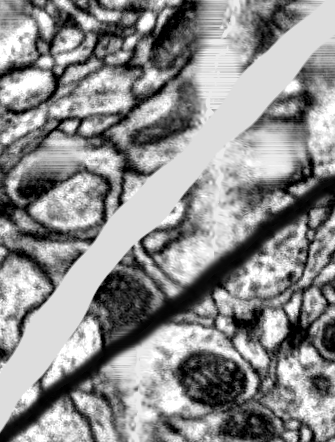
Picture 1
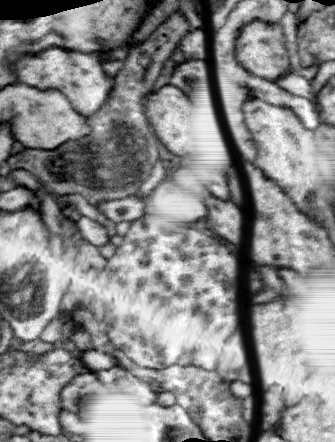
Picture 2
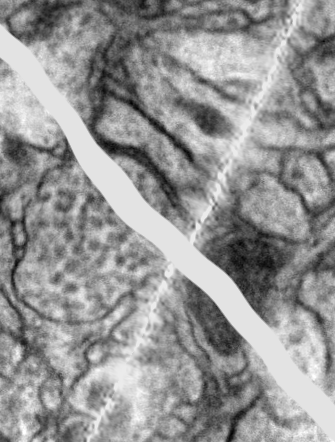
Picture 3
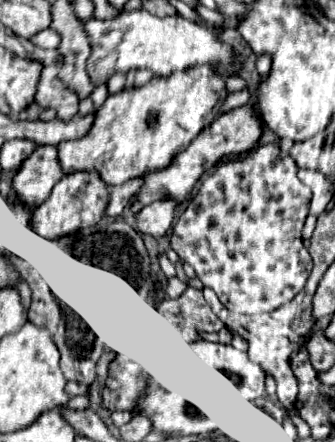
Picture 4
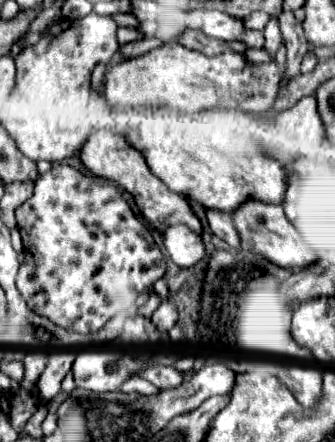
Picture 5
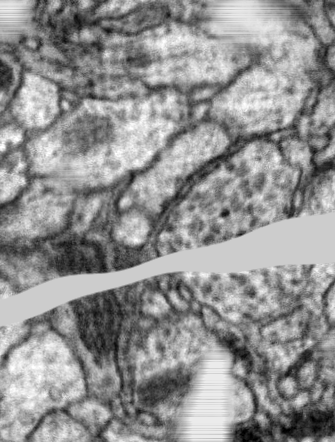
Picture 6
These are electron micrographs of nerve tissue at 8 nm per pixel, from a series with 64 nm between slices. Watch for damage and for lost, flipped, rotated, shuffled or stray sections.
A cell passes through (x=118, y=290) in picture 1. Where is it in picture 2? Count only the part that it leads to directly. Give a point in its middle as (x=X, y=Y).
(x=111, y=164)

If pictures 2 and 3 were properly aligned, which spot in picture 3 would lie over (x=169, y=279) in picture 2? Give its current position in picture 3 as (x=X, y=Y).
(x=98, y=239)

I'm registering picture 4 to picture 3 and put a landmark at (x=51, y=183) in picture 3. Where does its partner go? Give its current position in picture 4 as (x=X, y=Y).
(x=288, y=176)

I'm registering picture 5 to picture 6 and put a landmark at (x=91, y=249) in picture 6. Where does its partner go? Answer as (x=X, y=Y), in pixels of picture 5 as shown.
(x=228, y=270)

